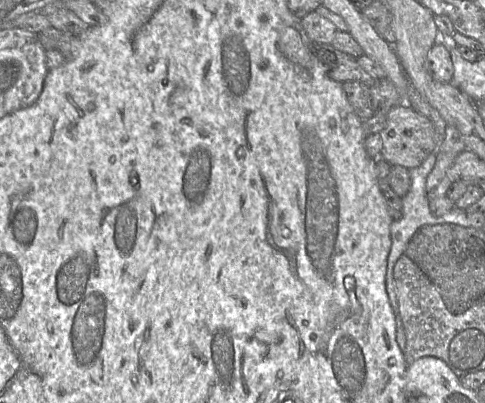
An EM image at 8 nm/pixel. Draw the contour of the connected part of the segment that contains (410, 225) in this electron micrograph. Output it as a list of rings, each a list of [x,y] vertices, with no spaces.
[[[432,153],[423,161],[423,163],[420,166],[412,168],[412,169],[408,169],[410,173],[410,178],[411,178],[411,186],[407,194],[401,198],[402,199],[402,216],[398,220],[393,220],[390,225],[391,248],[390,248],[388,258],[387,258],[385,287],[386,287],[386,292],[388,295],[390,305],[392,307],[392,310],[395,316],[396,340],[400,349],[404,353],[404,355],[405,355],[405,349],[406,349],[406,335],[403,328],[401,316],[399,313],[399,306],[398,306],[397,296],[395,293],[395,285],[394,285],[394,280],[393,280],[393,268],[395,266],[395,263],[397,262],[400,256],[405,255],[405,252],[406,252],[406,249],[410,240],[415,235],[415,233],[424,225],[448,223],[448,224],[460,225],[463,227],[469,227],[469,221],[467,219],[466,212],[464,210],[456,208],[455,206],[446,214],[439,217],[434,216],[431,213],[425,187],[426,187],[427,177],[429,173],[431,172],[431,170],[433,169],[435,161],[436,161],[436,154]]]

